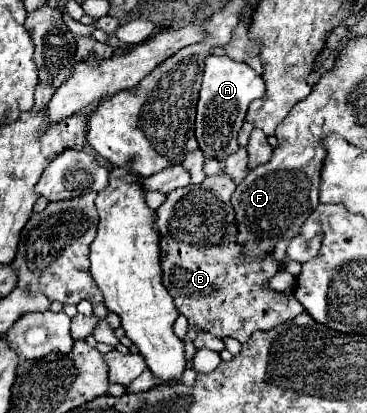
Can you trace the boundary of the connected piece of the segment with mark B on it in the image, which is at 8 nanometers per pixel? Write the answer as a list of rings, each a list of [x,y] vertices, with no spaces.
[[[227,172],[217,176],[207,176],[201,184],[183,186],[167,194],[167,200],[155,212],[155,230],[159,232],[159,248],[161,248],[161,270],[163,284],[171,292],[175,300],[175,308],[179,314],[187,316],[189,326],[197,326],[201,332],[211,332],[217,338],[231,336],[239,342],[245,342],[255,330],[271,330],[277,324],[289,322],[303,312],[303,306],[295,300],[293,294],[279,294],[267,288],[267,280],[279,270],[279,262],[267,254],[255,262],[239,262],[235,260],[235,214],[231,208],[231,192],[235,190],[235,182]]]

